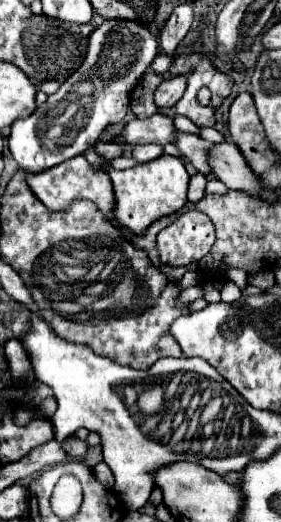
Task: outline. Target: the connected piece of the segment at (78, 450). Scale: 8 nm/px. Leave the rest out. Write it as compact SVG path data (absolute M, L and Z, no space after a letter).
M66 438L64 442L62 442L62 448L66 450L66 454L72 458L78 458L78 460L84 460L84 456L86 456L86 450L88 450L88 444L84 442L84 440L78 440L78 438Z

